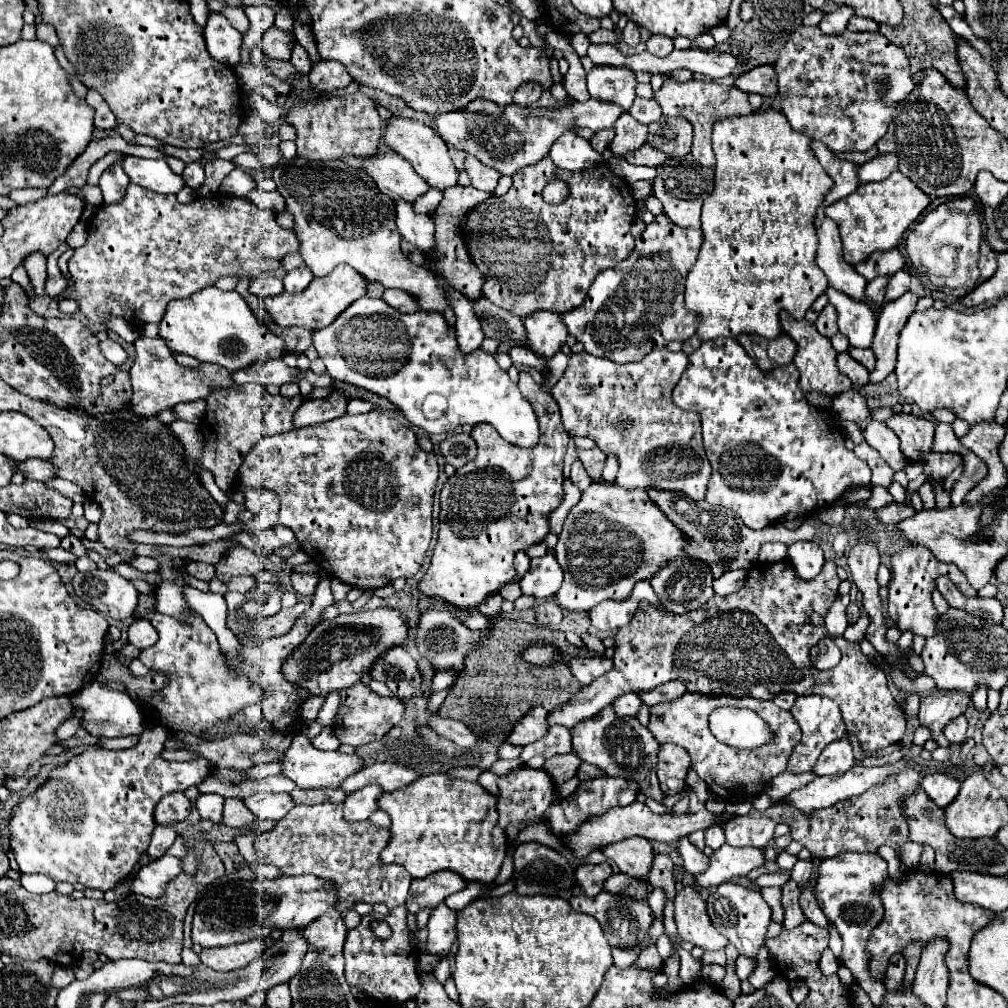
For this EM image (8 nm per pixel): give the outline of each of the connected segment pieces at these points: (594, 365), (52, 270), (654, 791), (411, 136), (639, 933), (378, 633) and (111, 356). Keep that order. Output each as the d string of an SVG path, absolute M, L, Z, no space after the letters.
M667 348L653 350L641 362L615 364L607 358L597 358L587 352L571 354L565 376L551 390L559 404L561 420L571 436L589 436L603 452L611 452L619 460L619 472L615 484L627 490L633 488L657 488L669 492L683 492L695 500L705 500L707 482L711 478L711 464L703 452L701 418L695 412L677 408L671 400L671 392L677 386L681 374L687 368L687 356L683 352L669 352Z
M64 242L47 257L47 275L49 277L58 277L62 275L62 272L58 266L58 258L69 248L68 244Z
M603 708L597 716L583 720L583 724L577 724L573 732L573 750L577 756L581 756L583 762L599 766L609 776L623 776L627 774L629 780L635 780L641 786L641 792L657 802L663 802L665 794L659 788L659 780L655 774L655 762L657 762L657 750L659 742L655 736L639 724L637 718L625 718L621 720L613 708Z
M393 114L385 124L383 142L391 150L401 154L405 160L409 160L411 166L417 170L417 174L423 176L433 188L445 190L445 188L457 184L457 168L449 156L449 150L447 150L445 142L441 140L441 136L431 126L427 126L415 118L409 118L409 116L395 116Z
M579 892L569 898L569 904L577 912L585 912L585 914L595 916L605 932L607 942L613 948L623 948L623 950L641 948L641 950L645 950L645 948L653 946L651 936L649 936L649 928L655 920L655 914L651 912L651 908L645 900L621 900L621 896L613 896L611 892L599 892L597 896L589 898L583 892Z
M375 608L355 614L339 614L331 622L321 622L285 660L285 680L305 688L311 696L327 696L329 692L349 688L357 682L369 682L369 668L393 644L399 646L407 638L407 626L399 610Z
M107 338L105 342L101 342L101 344L99 344L99 348L101 348L103 356L105 356L109 362L113 362L113 364L123 364L123 362L125 362L125 358L127 358L125 350L121 348L121 344L117 344L117 342L109 340L109 338Z

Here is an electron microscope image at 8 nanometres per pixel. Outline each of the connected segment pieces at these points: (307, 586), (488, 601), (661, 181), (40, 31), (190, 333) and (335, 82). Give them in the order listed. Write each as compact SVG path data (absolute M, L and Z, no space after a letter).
M299 572L291 574L293 590L295 590L297 596L303 596L303 598L313 596L313 592L317 588L317 582L319 582L319 576L315 576L315 574L299 574Z
M493 594L493 596L485 598L485 600L477 606L477 610L479 610L481 614L485 614L485 616L495 616L495 614L501 612L501 604L503 604L503 598L501 598L499 594Z
M669 158L673 164L661 164L657 166L657 178L653 182L653 194L659 198L663 204L663 212L681 228L699 228L701 220L701 206L703 200L713 192L713 170L705 168L697 162L687 162L687 160L677 160Z
M41 24L41 26L37 26L37 40L41 40L41 42L47 42L49 46L53 46L55 50L57 50L57 46L59 46L59 38L57 38L57 34L55 34L55 28L53 26L49 26L49 24Z
M215 286L203 288L185 300L173 300L159 322L159 336L171 352L193 356L199 362L219 364L229 372L263 358L283 356L283 340L257 322L245 300L237 292L223 292Z
M323 58L317 64L313 64L309 72L309 80L317 90L323 92L343 90L353 82L353 78L349 76L343 64L337 64L337 60L323 60Z

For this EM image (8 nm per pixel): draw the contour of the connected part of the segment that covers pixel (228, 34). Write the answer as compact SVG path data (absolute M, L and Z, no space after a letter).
M209 12L205 24L205 42L209 54L229 66L239 62L239 48L241 48L241 34L229 24L229 20L219 12Z

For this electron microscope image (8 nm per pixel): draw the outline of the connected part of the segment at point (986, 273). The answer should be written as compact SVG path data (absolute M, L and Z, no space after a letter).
M983 242L983 246L981 246L981 258L979 258L979 268L981 268L981 280L983 282L987 278L991 278L993 272L995 272L995 268L997 268L997 258L995 256L997 254L989 248L989 244Z

